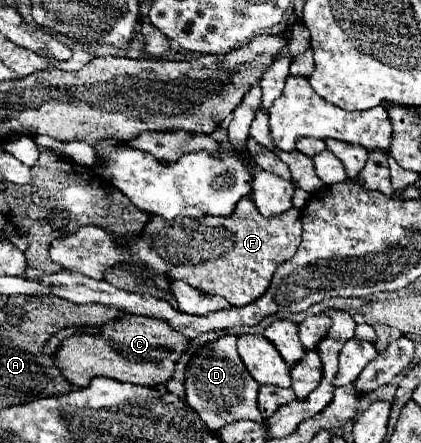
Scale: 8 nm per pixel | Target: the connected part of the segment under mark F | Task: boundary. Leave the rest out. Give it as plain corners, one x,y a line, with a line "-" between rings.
244,197
236,203
232,215
224,215
224,217
202,217
202,219
176,217
172,221
166,221
160,215
152,215
150,221
144,225
142,233
132,239
118,239
116,235
110,235
106,229
98,225
84,225
78,227
72,235
52,241
48,255
62,269
82,273
92,279
104,279
104,273
116,265
138,265
144,267
148,273
152,273
152,277
164,275
170,281
180,279
196,289
222,295
230,305
244,307
266,293
276,267
292,259
300,241
302,241
302,221
298,209
290,209
284,215
278,215
276,219
264,219
256,211
252,199

